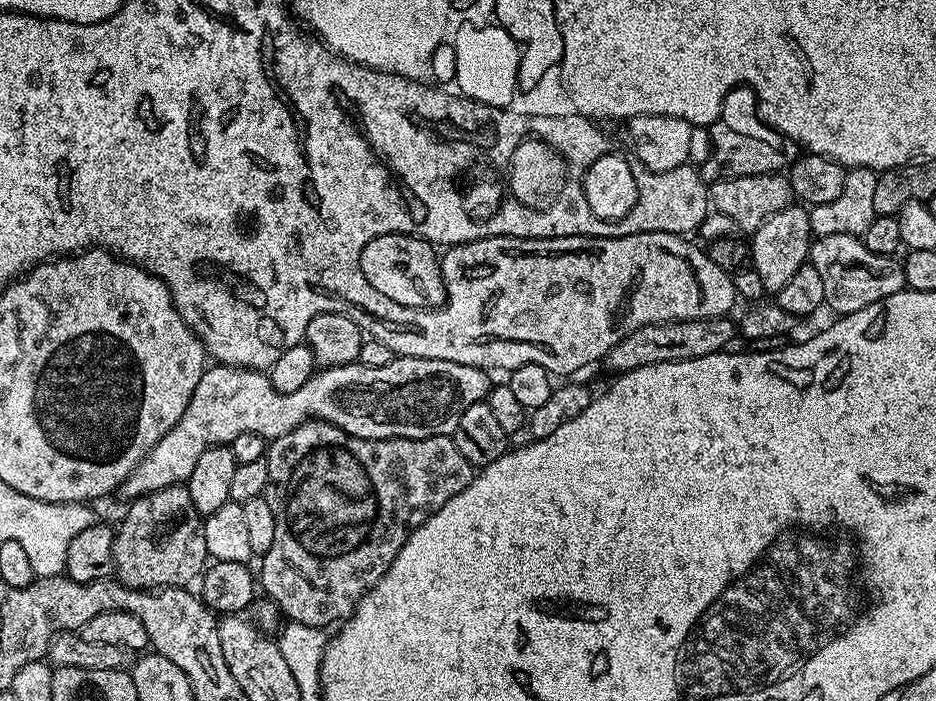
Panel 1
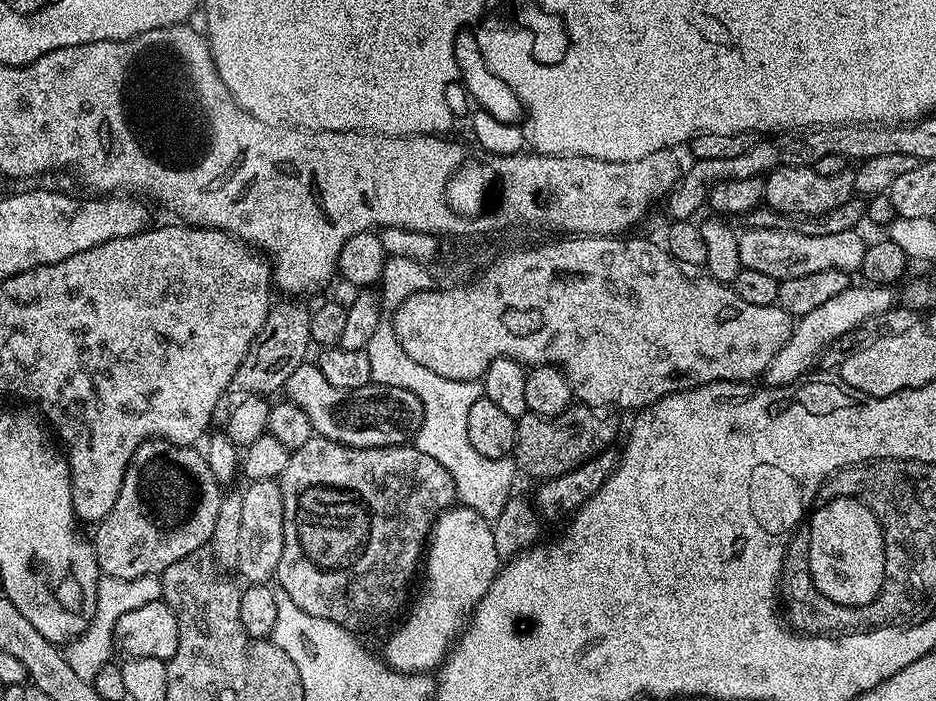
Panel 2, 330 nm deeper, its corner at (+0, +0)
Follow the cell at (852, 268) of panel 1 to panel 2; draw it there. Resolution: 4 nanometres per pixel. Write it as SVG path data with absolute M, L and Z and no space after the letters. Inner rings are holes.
M787 227L749 228L736 237L741 268L770 274L775 280L802 278L802 274L818 274L818 270L842 270L855 273L862 262L866 240L853 230L842 234L802 234L798 230L787 232Z

